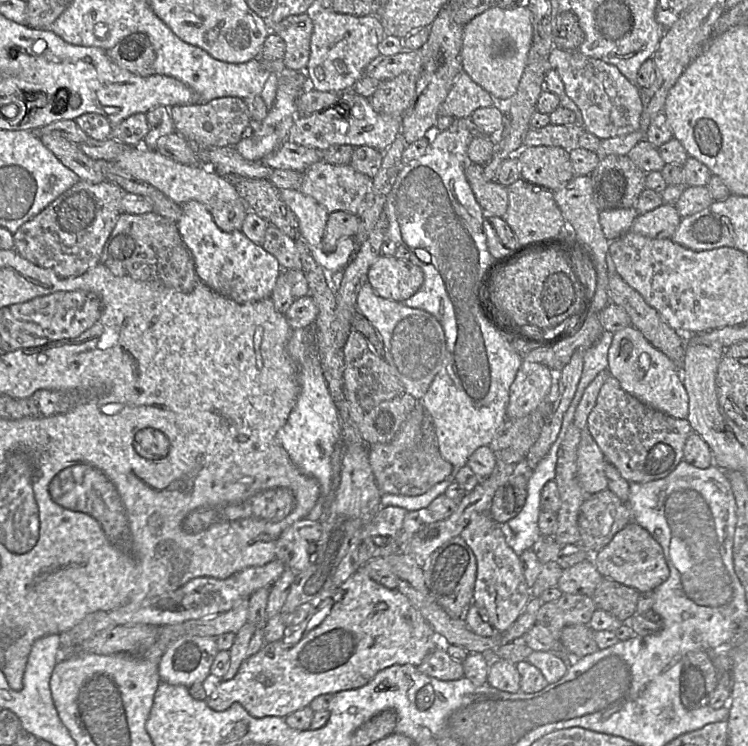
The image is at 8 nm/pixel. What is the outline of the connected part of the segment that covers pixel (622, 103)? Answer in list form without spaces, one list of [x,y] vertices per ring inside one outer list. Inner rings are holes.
[[[553,47],[548,58],[550,69],[560,75],[566,95],[581,111],[584,128],[600,139],[624,136],[640,129],[643,111],[641,89],[633,85],[619,69],[579,51]]]

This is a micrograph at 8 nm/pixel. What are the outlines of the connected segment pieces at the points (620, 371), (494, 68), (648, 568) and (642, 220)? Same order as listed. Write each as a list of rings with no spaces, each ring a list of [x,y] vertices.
[[[635,327],[613,334],[608,351],[608,370],[627,393],[643,404],[677,419],[687,419],[689,398],[677,365],[656,349]]]
[[[526,4],[514,9],[493,5],[463,27],[460,52],[463,72],[485,89],[497,104],[506,104],[517,92],[532,41],[532,12]]]
[[[635,521],[616,533],[607,546],[593,554],[592,559],[604,578],[635,588],[639,592],[653,591],[670,575],[662,546]]]
[[[662,204],[652,211],[639,214],[633,221],[630,231],[652,239],[671,238],[681,219],[675,205]]]

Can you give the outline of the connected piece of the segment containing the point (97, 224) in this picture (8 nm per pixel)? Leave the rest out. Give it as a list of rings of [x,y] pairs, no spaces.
[[[78,181],[19,227],[13,234],[14,249],[26,260],[51,269],[60,277],[82,275],[99,263],[103,247],[122,214],[121,200],[124,193],[110,181]]]

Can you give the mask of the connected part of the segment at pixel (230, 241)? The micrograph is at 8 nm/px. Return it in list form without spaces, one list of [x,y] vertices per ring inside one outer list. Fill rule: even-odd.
[[[196,200],[182,205],[182,215],[177,225],[193,256],[196,274],[206,286],[240,304],[270,297],[281,273],[281,266],[261,245],[252,242],[241,230],[221,230],[215,224],[209,208]]]

